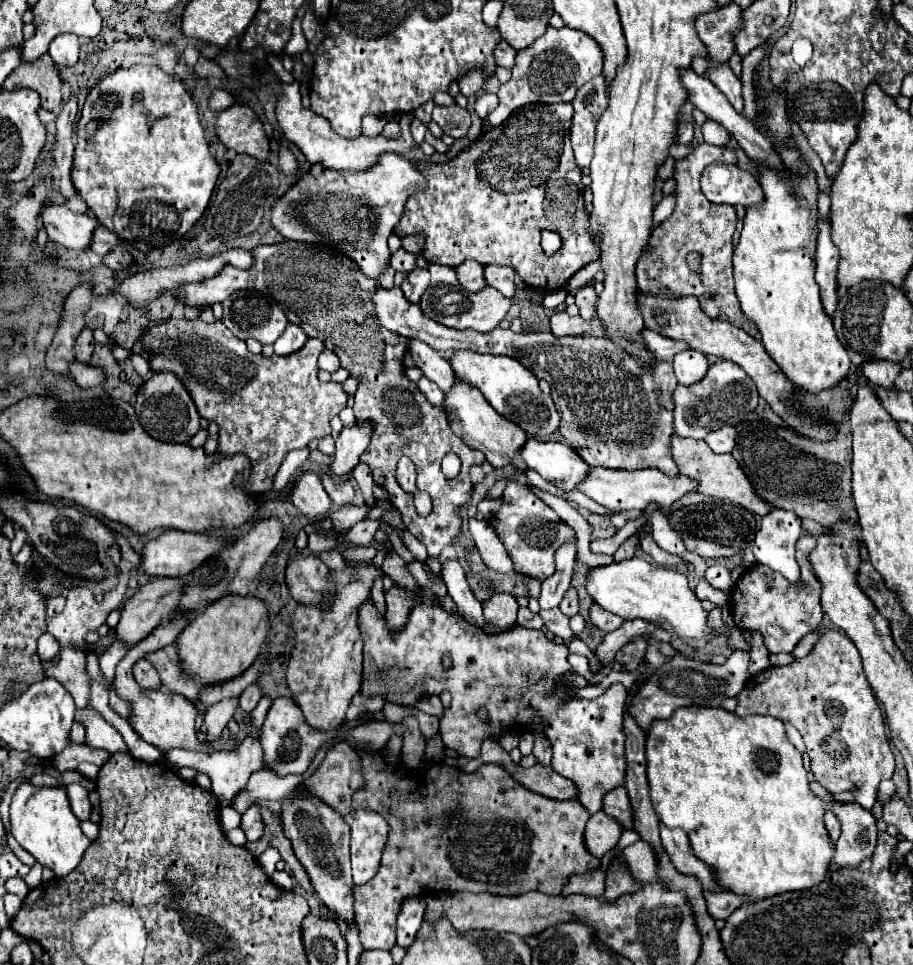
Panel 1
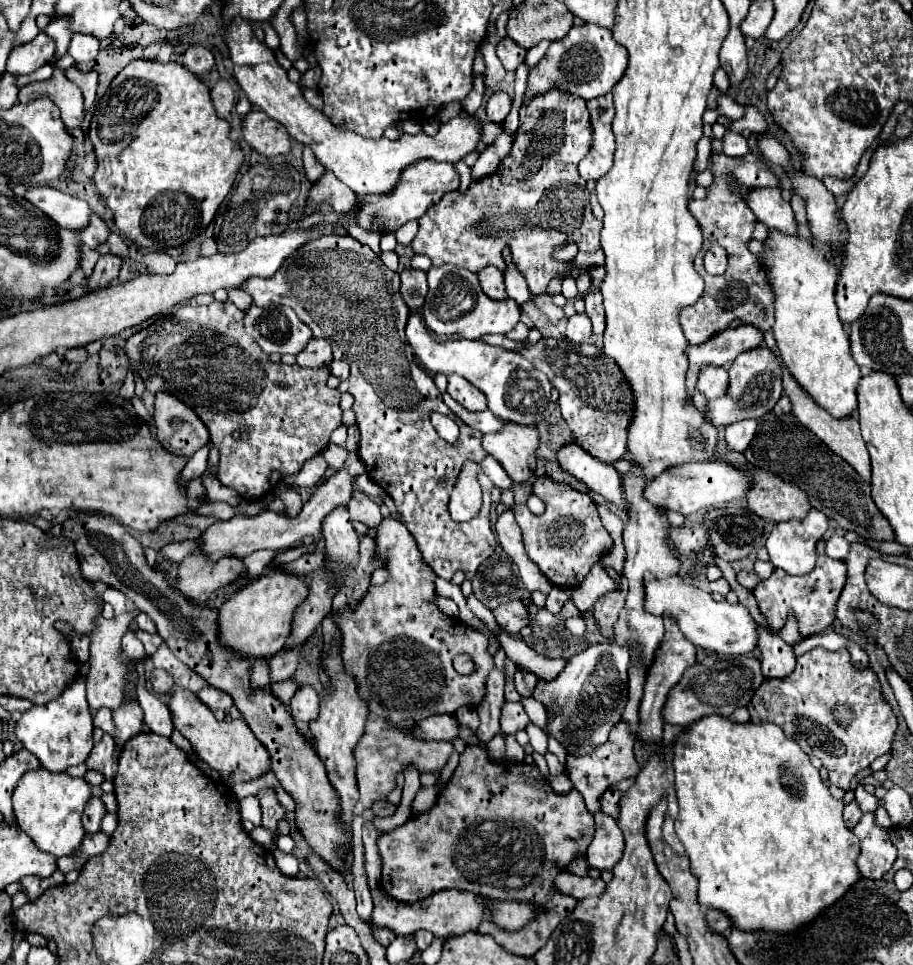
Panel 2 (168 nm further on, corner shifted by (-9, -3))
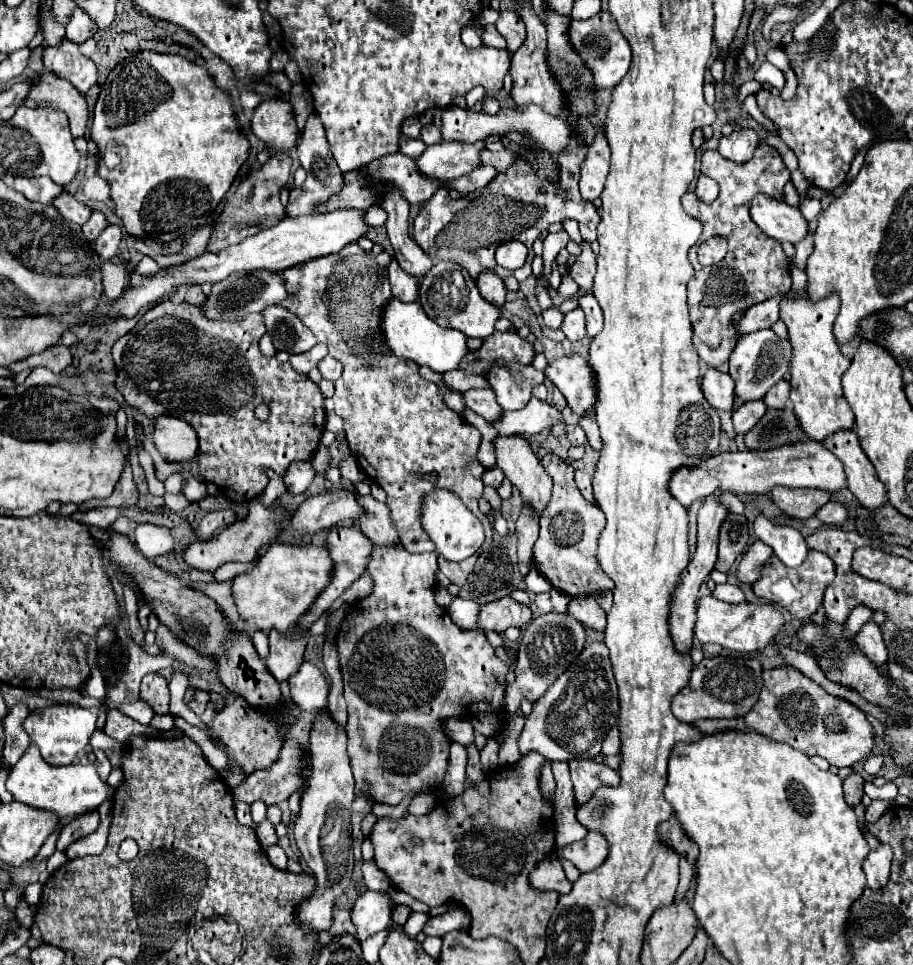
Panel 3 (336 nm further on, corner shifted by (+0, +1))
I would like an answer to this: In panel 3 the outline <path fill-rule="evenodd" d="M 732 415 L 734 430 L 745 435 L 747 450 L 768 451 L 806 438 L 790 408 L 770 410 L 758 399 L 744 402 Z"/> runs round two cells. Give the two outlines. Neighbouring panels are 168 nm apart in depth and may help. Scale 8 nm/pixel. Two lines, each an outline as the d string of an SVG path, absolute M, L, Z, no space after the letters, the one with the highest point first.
M761 399L744 402L732 414L734 430L737 434L747 434L768 410Z
M790 408L768 410L761 419L745 434L747 450L768 451L781 448L781 445L794 444L804 440L806 434L799 420Z

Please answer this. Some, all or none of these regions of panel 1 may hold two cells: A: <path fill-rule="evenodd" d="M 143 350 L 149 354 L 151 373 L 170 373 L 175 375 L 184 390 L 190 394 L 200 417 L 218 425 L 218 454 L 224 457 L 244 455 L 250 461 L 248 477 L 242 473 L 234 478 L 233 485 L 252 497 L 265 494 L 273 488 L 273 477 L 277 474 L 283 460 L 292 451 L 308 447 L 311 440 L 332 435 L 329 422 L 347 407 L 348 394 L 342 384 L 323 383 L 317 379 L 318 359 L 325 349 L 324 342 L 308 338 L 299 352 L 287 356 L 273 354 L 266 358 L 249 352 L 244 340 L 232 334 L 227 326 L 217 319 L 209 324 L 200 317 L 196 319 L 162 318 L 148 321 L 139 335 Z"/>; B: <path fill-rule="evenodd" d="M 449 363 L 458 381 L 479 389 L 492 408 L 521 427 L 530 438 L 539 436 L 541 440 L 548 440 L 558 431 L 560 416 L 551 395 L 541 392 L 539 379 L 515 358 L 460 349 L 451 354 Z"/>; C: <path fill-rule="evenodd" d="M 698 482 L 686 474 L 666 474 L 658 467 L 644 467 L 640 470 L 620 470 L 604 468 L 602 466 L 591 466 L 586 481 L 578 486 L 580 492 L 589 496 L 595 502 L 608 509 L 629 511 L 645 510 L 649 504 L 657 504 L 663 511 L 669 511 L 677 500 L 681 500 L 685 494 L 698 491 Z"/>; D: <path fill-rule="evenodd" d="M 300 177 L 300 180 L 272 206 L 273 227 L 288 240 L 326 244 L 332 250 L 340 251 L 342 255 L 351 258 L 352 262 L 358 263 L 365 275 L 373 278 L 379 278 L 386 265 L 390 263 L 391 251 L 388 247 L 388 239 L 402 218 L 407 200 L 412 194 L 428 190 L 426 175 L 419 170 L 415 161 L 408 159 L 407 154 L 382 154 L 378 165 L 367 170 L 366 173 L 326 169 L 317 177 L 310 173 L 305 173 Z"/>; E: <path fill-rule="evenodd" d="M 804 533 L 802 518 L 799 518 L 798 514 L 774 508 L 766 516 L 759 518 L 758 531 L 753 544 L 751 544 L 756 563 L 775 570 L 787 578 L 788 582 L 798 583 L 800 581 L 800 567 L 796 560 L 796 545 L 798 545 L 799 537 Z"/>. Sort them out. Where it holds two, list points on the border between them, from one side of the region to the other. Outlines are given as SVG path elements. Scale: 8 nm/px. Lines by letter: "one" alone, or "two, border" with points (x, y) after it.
A: one
B: one
C: one
D: one
E: one

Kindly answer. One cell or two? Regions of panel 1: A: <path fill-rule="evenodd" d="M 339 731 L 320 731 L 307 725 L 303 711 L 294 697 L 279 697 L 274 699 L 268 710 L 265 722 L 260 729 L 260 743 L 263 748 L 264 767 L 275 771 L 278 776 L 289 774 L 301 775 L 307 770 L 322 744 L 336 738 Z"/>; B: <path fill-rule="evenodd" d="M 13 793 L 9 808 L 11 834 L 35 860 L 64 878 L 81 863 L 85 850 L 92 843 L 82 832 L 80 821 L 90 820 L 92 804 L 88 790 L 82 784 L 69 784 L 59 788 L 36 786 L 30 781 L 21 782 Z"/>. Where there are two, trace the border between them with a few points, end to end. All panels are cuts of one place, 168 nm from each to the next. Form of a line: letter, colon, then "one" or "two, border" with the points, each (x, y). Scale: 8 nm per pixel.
A: one
B: two, border (66, 787), (71, 811), (80, 820)

